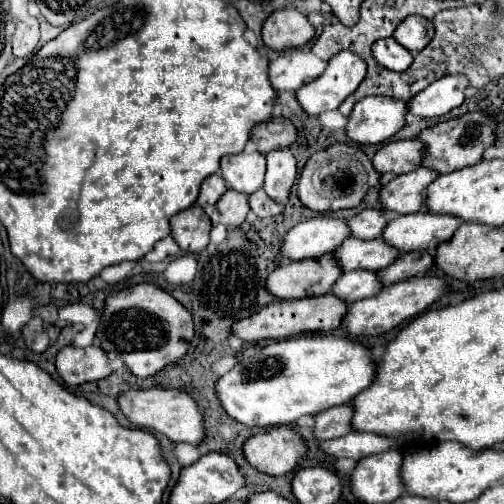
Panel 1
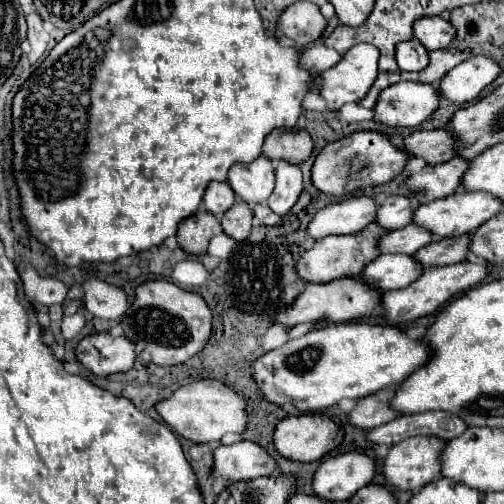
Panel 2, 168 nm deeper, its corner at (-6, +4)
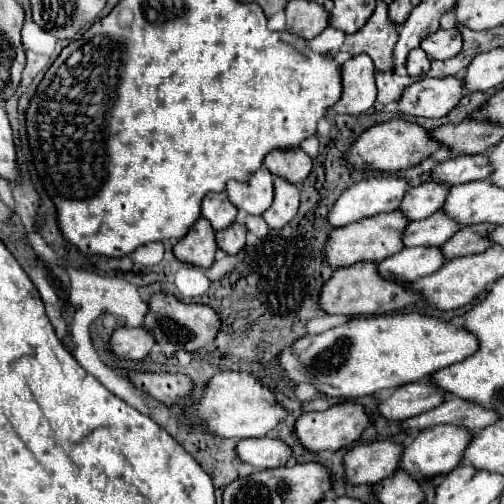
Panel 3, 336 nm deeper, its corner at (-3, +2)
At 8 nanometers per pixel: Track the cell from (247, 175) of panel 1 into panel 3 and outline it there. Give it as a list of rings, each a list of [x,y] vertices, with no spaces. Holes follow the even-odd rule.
[[[259,168],[247,182],[227,182],[225,192],[233,206],[261,216],[273,202],[273,176],[269,170]]]

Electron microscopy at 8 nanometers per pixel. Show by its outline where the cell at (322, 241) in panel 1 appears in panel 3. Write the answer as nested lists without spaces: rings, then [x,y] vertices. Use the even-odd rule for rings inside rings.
[[[369,176],[349,186],[329,212],[329,224],[347,226],[361,218],[399,208],[403,194],[409,190],[405,178],[399,176]]]

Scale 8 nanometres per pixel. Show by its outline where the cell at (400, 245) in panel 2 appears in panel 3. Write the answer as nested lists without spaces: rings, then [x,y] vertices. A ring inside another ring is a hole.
[[[439,210],[429,218],[409,222],[403,234],[403,242],[405,246],[443,246],[457,232],[459,222],[455,222],[451,216]]]

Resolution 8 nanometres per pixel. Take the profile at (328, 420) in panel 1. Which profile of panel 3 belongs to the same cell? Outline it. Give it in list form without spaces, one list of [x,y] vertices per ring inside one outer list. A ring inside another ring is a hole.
[[[411,382],[397,388],[385,402],[379,404],[379,410],[389,420],[407,420],[415,414],[433,410],[435,406],[443,404],[445,396],[441,390],[427,382]]]

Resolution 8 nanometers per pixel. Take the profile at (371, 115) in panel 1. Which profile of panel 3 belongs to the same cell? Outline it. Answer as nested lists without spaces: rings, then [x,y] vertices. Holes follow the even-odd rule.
[[[457,76],[423,78],[411,84],[401,96],[401,112],[411,116],[441,118],[447,116],[465,96],[463,80]]]

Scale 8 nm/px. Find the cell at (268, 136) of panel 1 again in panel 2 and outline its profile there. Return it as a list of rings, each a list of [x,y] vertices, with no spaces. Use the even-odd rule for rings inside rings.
[[[292,128],[288,130],[274,130],[272,134],[266,136],[262,154],[268,156],[270,160],[286,160],[300,164],[304,162],[312,152],[312,138],[306,130],[302,128]]]

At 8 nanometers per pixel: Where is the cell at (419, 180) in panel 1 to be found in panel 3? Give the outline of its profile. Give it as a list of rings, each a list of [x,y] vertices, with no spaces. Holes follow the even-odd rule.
[[[469,154],[469,156],[457,156],[443,164],[439,164],[433,170],[435,180],[441,180],[449,186],[465,184],[473,180],[483,180],[491,176],[491,162],[487,154]]]

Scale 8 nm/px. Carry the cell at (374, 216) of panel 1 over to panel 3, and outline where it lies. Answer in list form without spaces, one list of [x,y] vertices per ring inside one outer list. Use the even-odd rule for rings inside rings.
[[[427,180],[427,182],[421,182],[419,186],[409,188],[399,210],[409,220],[423,220],[443,208],[447,194],[449,194],[449,188],[445,182]]]

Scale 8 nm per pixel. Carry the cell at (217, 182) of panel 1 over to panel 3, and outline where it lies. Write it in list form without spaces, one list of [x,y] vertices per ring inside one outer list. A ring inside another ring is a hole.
[[[221,192],[221,194],[207,194],[203,198],[201,216],[211,222],[213,230],[223,230],[223,228],[227,228],[227,226],[231,226],[235,222],[237,208],[231,206],[231,202],[229,202],[225,192]]]

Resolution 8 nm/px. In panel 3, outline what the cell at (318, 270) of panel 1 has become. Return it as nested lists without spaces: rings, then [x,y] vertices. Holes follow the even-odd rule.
[[[387,212],[387,214],[375,214],[371,218],[365,218],[363,222],[353,222],[351,226],[335,228],[331,232],[331,238],[327,242],[327,262],[331,266],[351,266],[361,260],[381,262],[383,258],[389,258],[391,254],[397,254],[403,248],[403,230],[407,228],[407,218],[403,218],[403,212]]]

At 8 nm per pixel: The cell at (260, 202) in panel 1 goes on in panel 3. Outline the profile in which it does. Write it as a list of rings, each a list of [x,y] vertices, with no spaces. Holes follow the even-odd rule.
[[[247,216],[247,222],[245,222],[245,228],[249,232],[253,232],[257,238],[263,238],[267,234],[267,222],[261,218],[261,216]]]

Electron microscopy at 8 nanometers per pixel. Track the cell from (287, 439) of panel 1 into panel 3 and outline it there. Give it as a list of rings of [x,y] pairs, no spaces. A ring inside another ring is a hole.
[[[343,402],[343,404],[335,404],[331,408],[327,408],[325,412],[307,412],[301,414],[297,424],[295,424],[295,434],[301,440],[301,444],[313,452],[321,452],[321,450],[339,450],[345,446],[351,446],[355,440],[361,438],[361,434],[373,424],[371,414],[365,410],[363,404],[357,402]]]

